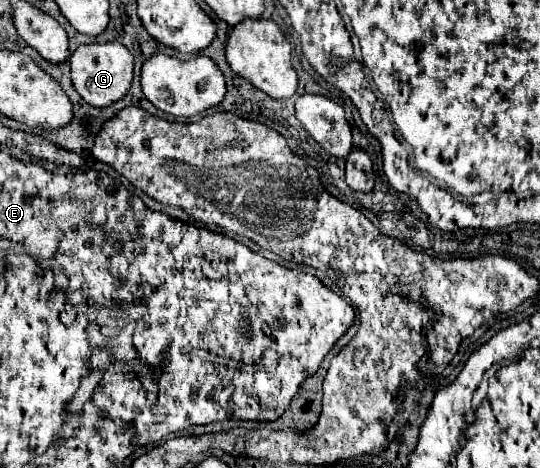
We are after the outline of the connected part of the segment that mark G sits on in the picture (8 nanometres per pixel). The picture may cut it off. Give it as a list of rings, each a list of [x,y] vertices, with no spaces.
[[[119,41],[111,43],[91,43],[79,45],[71,57],[71,79],[77,93],[95,107],[111,105],[113,101],[121,99],[133,81],[133,57],[125,45]]]

